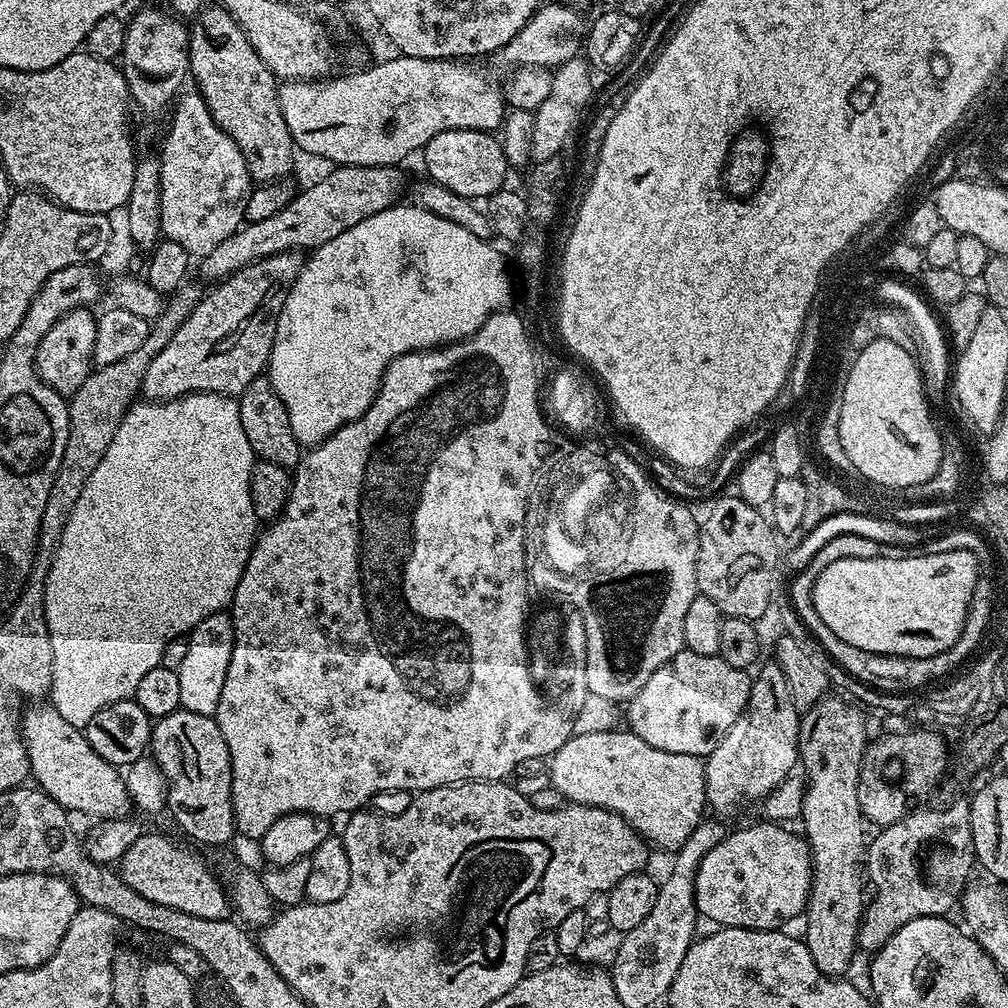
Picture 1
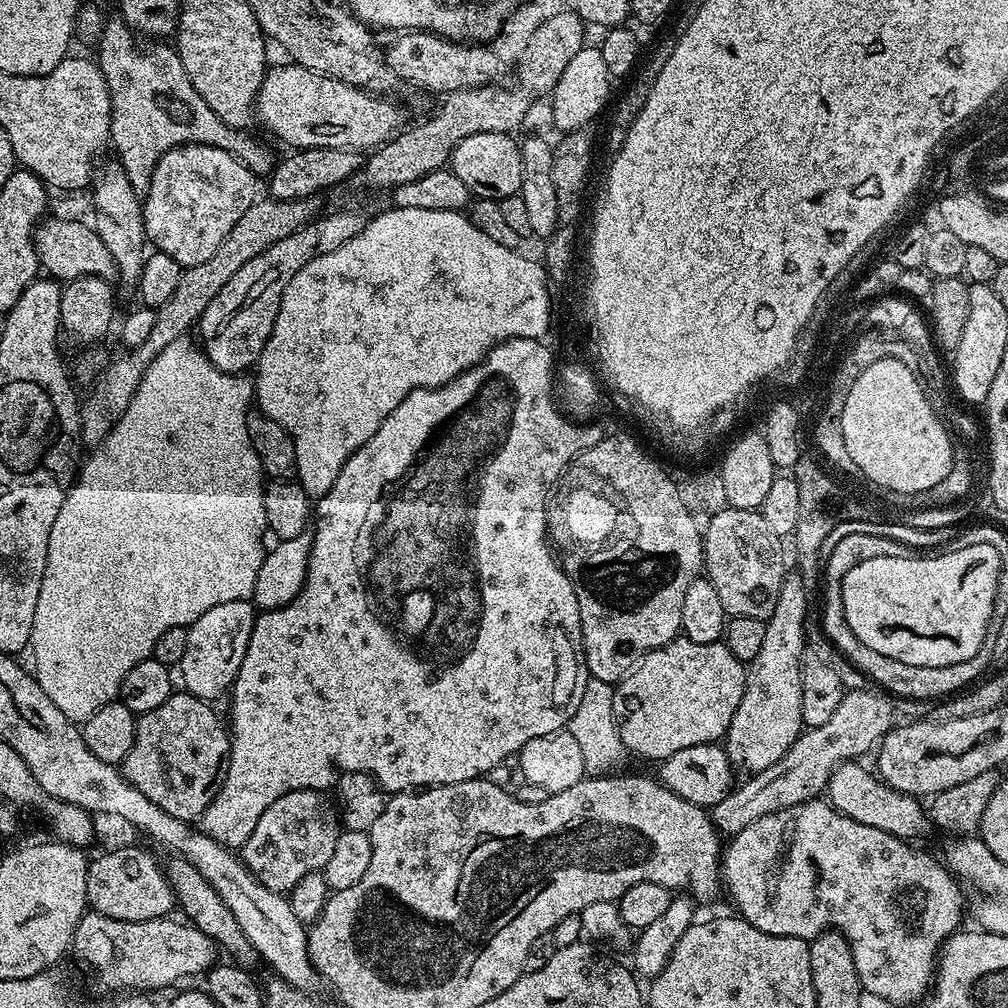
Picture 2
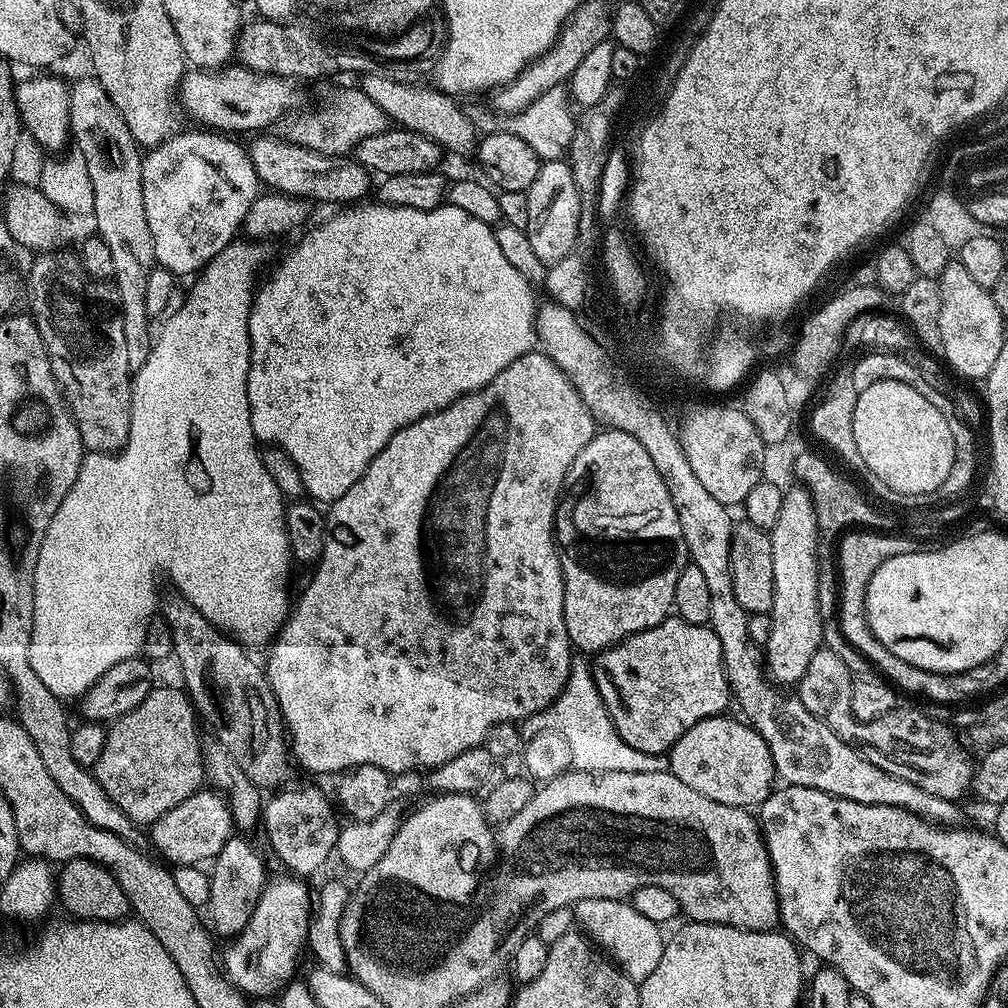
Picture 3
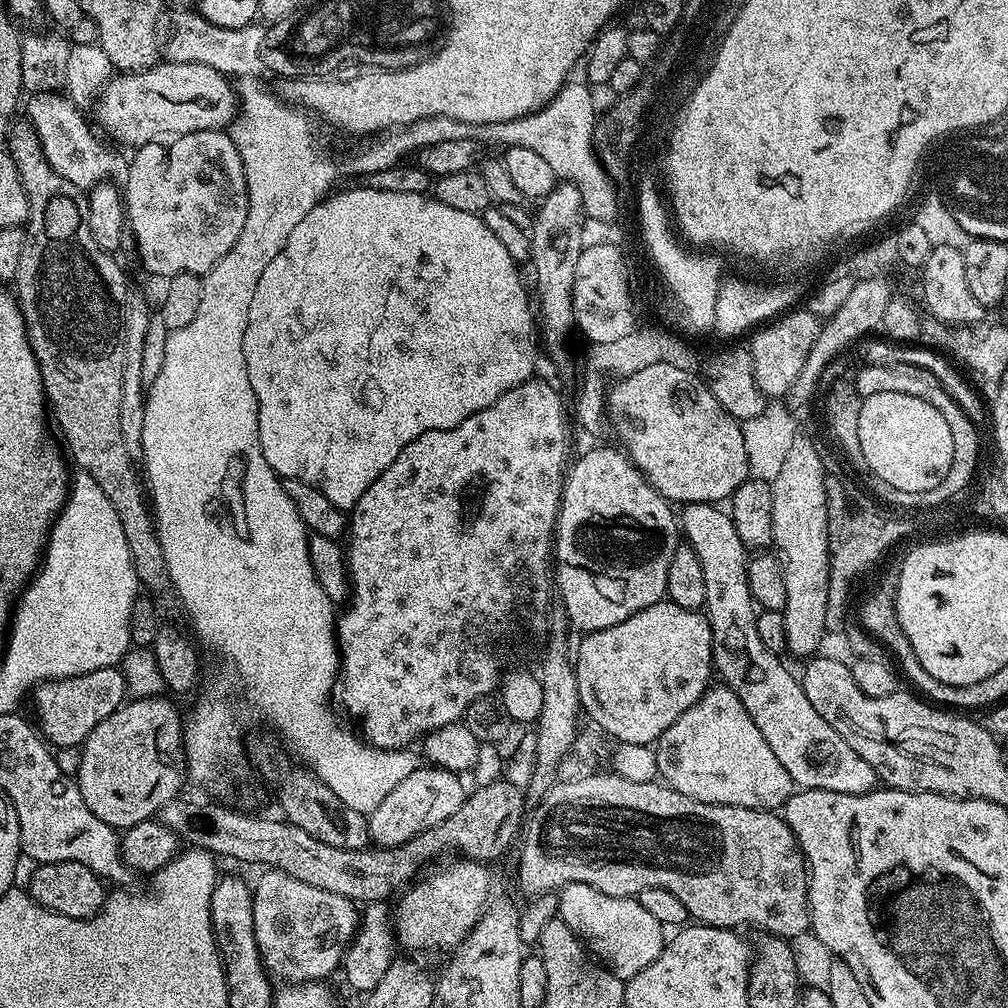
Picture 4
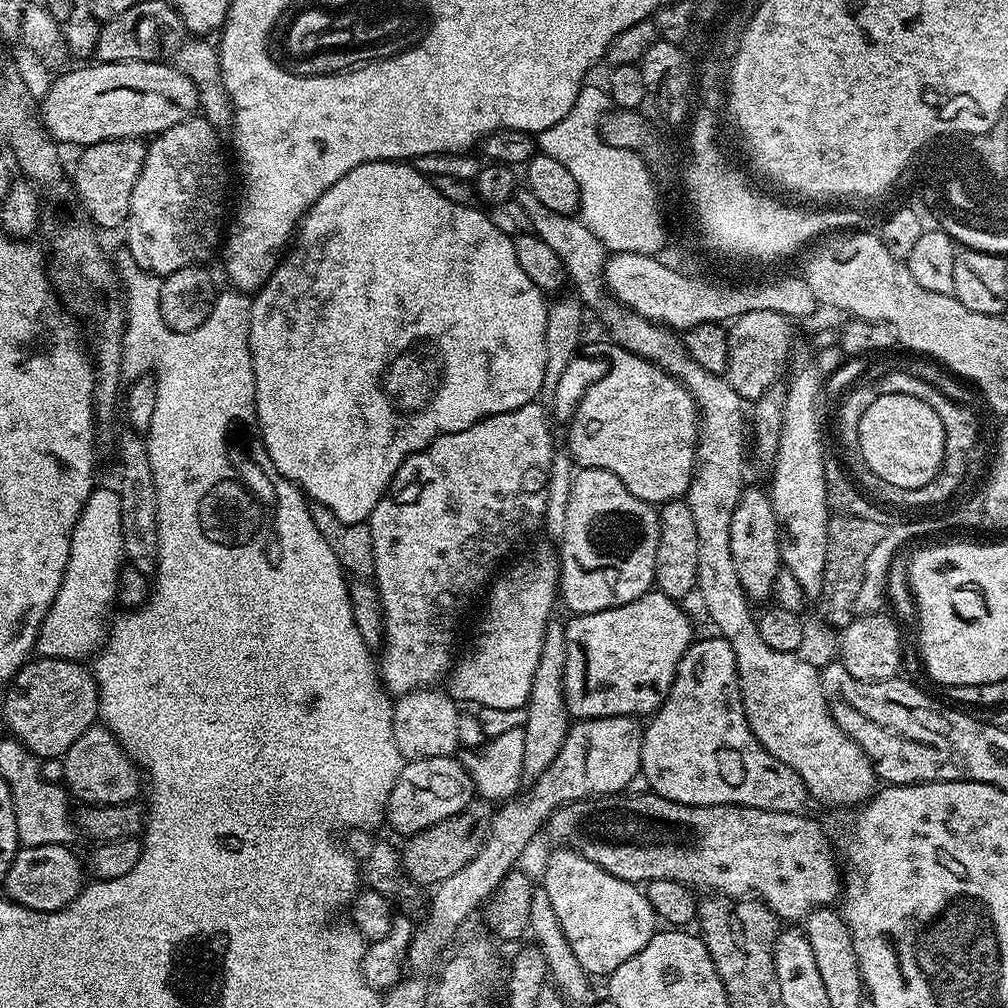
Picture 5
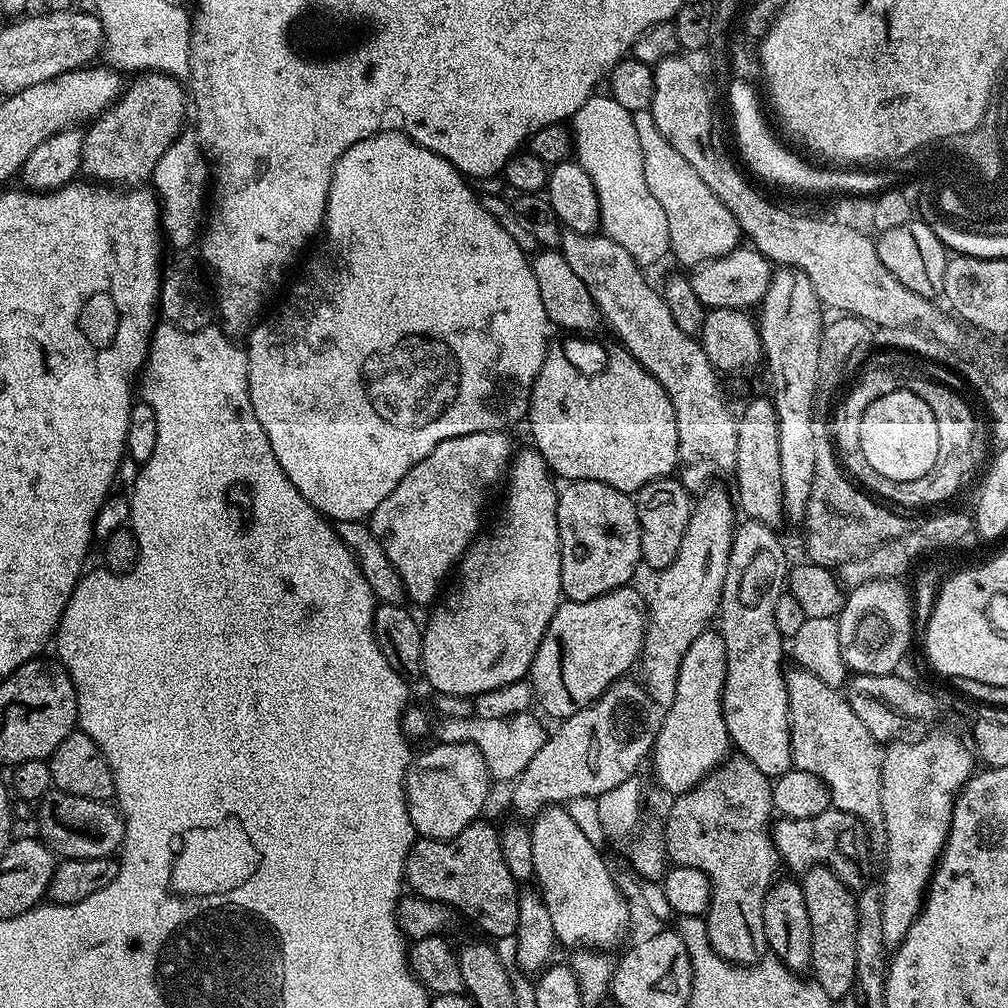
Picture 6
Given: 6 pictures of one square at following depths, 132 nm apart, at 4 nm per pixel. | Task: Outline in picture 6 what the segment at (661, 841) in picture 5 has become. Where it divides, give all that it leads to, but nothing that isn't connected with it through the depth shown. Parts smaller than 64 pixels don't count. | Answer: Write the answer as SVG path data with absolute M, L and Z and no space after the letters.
M831 806L822 814L814 814L814 818L777 819L771 825L770 835L783 867L785 864L797 874L803 874L809 868L823 866L829 868L847 888L855 889L856 876L862 875L868 864L868 840L864 837L866 832L860 821Z

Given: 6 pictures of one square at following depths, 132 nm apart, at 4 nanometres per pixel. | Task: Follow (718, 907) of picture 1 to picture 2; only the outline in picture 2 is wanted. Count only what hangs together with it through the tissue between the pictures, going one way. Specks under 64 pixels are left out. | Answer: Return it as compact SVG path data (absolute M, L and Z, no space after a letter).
M827 799L807 800L798 806L766 814L758 818L758 822L746 826L746 830L742 830L737 836L731 837L722 856L722 884L727 895L729 892L736 903L735 911L758 930L766 934L789 936L809 942L829 930L840 932L846 938L846 942L850 942L850 954L854 954L854 966L858 970L860 986L867 995L869 992L870 995L877 996L880 1000L889 1000L892 1004L916 1004L920 999L921 1003L929 995L934 983L934 965L945 940L961 927L960 919L966 916L966 900L964 904L965 889L952 872L941 861L939 864L930 853L923 852L912 844L915 843L891 836L886 830L874 830L874 826L862 826L862 822L854 822L849 816L833 808Z

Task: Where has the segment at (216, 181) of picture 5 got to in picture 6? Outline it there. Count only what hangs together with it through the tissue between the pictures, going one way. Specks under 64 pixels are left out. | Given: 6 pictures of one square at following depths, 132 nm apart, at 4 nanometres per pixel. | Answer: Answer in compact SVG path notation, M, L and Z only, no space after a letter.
M185 130L158 158L150 177L151 187L160 202L162 236L176 248L188 248L197 243L206 220L206 197L210 192L210 169L204 157L204 147L195 131Z

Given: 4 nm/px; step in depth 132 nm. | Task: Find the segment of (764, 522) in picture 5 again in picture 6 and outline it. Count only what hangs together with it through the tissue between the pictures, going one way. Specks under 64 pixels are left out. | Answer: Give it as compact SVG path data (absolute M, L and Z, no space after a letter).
M745 519L732 533L732 549L730 550L730 562L726 566L726 582L722 586L722 594L720 595L720 610L718 613L718 631L722 639L726 642L726 678L724 679L724 693L722 694L722 702L724 703L724 721L726 722L726 730L728 731L729 741L734 745L735 751L739 755L744 756L750 762L754 762L754 766L758 766L758 770L762 770L762 774L766 774L769 778L781 776L784 772L792 768L792 747L790 746L790 706L788 705L788 685L786 683L786 667L784 668L783 660L786 660L786 640L781 636L778 626L774 626L774 606L778 602L778 598L786 590L786 577L790 571L790 563L788 564L788 556L784 553L784 544L776 537L777 529L770 524L764 524L761 520Z

